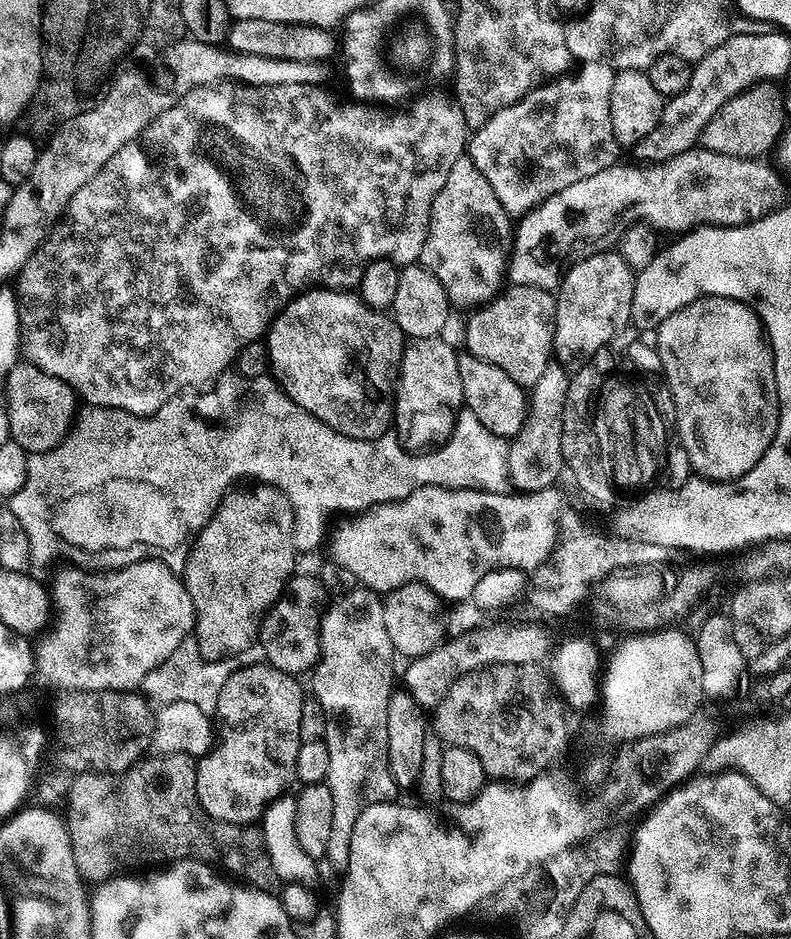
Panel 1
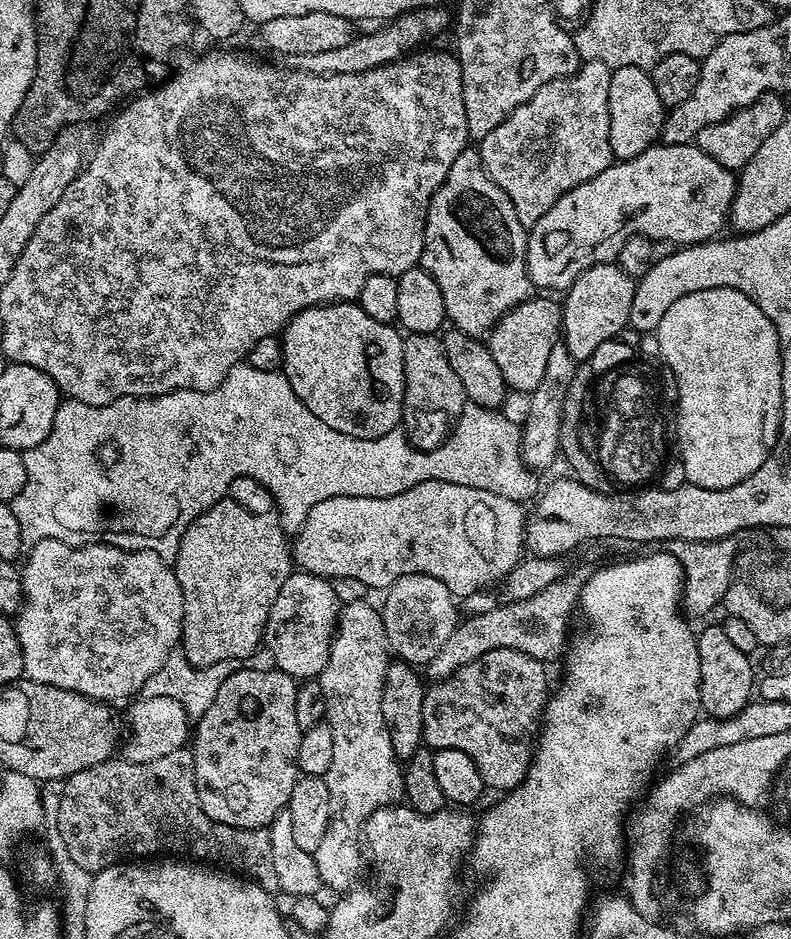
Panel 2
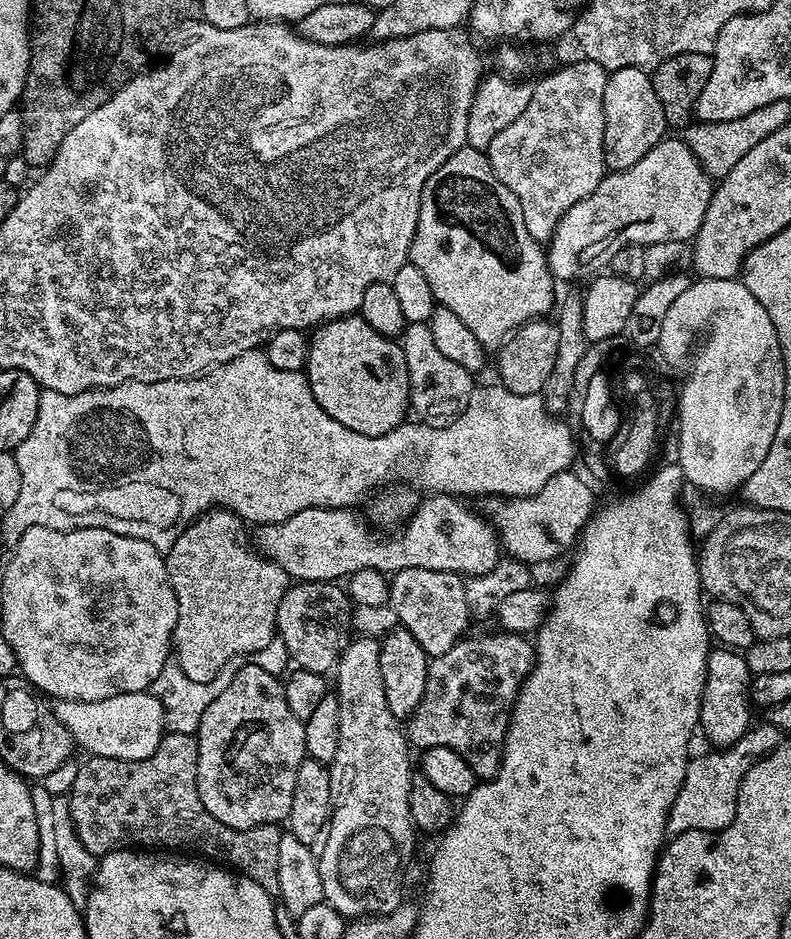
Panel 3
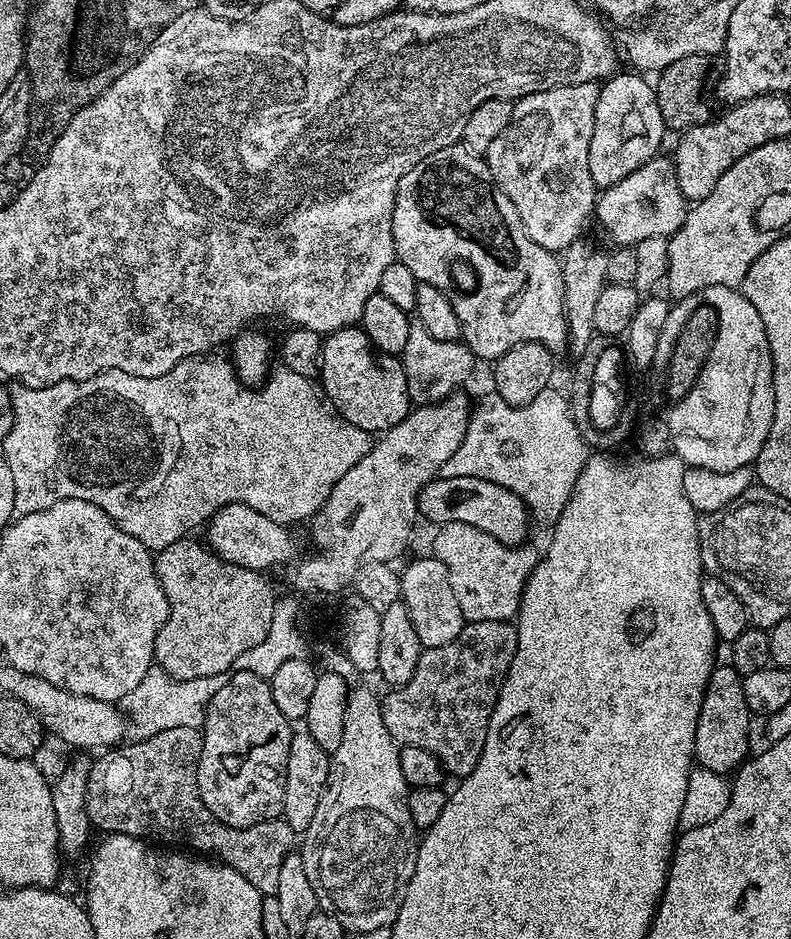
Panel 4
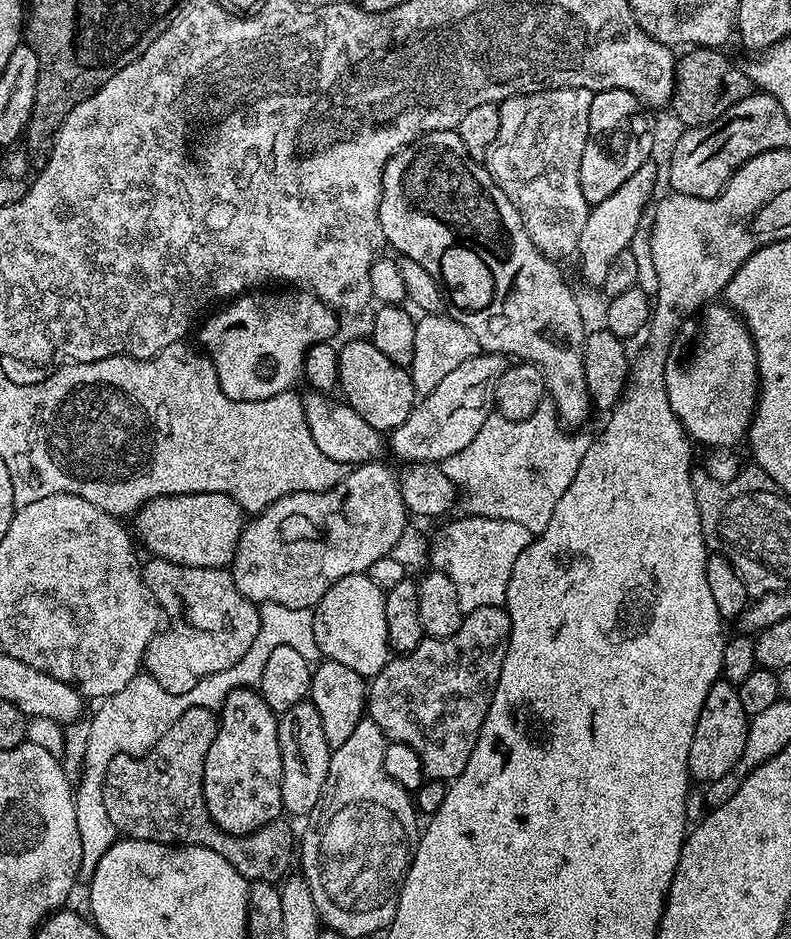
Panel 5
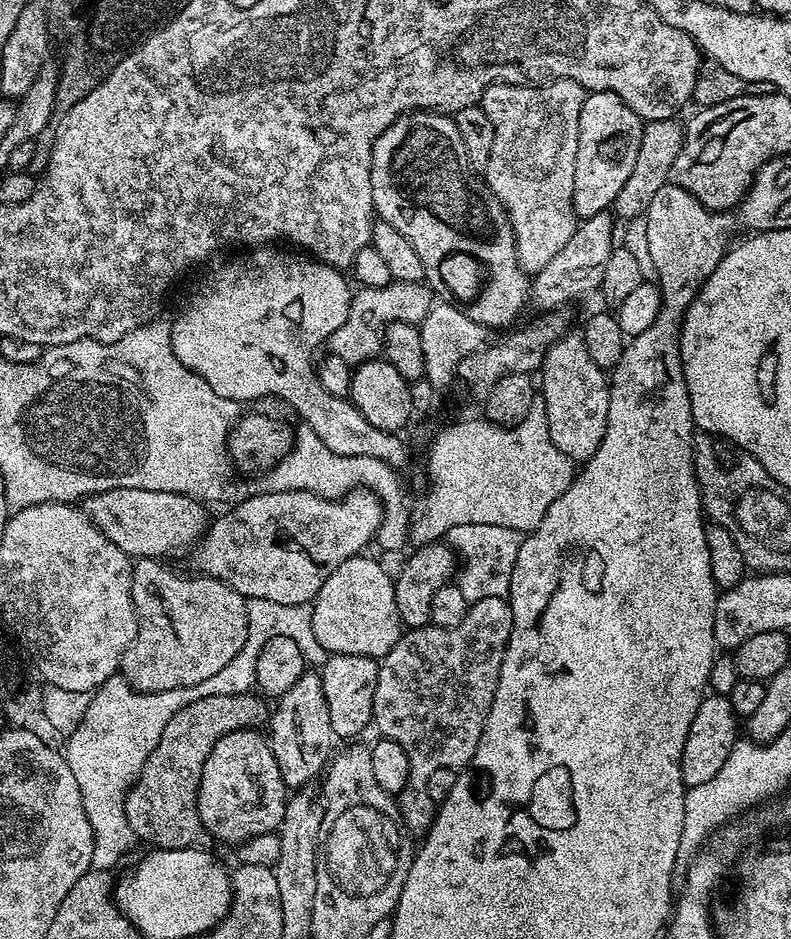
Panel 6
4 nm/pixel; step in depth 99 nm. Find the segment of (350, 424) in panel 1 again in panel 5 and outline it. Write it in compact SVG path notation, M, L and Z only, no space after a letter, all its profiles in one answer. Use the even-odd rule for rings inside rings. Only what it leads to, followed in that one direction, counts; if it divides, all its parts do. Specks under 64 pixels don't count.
M368 338L341 343L338 351L338 388L341 393L344 391L343 403L362 414L362 418L381 434L391 433L392 429L402 426L402 422L410 418L410 410L418 399L411 371L390 362L390 358L386 358L386 354L382 354L382 350L378 350Z

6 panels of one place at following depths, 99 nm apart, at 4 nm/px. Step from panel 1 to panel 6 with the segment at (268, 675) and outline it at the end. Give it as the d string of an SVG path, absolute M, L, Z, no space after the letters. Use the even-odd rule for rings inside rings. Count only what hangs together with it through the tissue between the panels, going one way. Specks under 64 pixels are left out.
M243 728L214 742L200 775L196 809L200 826L213 841L239 846L258 834L276 832L286 814L290 789L284 785L272 745L263 731Z

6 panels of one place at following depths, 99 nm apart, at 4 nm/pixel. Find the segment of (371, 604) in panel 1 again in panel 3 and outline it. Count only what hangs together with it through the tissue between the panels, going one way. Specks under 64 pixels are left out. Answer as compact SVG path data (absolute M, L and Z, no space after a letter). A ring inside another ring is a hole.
M360 636L349 640L344 651L335 664L334 695L338 702L338 754L334 754L330 765L330 798L332 799L332 814L328 817L328 827L318 834L312 848L314 858L318 862L318 874L322 877L324 903L334 906L345 918L367 918L370 916L389 916L398 906L405 903L404 871L412 860L412 851L416 848L418 833L410 818L410 782L414 775L414 760L408 757L410 741L402 727L401 721L390 714L390 706L386 706L386 686L382 686L382 666L380 665L380 640L372 636Z

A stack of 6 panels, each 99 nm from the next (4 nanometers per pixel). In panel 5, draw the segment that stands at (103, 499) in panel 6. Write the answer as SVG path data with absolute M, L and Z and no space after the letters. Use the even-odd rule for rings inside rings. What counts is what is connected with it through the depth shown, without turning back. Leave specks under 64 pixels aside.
M217 492L159 496L144 504L135 513L137 541L158 560L169 560L182 566L227 569L232 563L246 513L234 498Z

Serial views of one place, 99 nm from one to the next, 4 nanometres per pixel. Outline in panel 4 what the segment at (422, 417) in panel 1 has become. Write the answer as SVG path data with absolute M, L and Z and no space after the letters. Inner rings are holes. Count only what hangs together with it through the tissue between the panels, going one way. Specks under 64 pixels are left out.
M413 323L410 330L410 339L406 341L406 350L402 354L404 373L406 374L406 386L408 387L408 398L413 405L437 404L457 391L472 376L472 367L478 364L472 351L467 344L460 340L442 342L434 338L421 326Z

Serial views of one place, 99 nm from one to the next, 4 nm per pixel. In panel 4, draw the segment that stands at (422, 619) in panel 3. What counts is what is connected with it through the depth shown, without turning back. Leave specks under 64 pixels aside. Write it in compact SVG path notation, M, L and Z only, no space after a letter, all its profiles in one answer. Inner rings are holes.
M427 554L421 560L412 560L399 573L401 580L400 599L406 610L410 610L410 622L414 622L414 631L418 634L424 648L446 646L462 634L466 621L458 606L457 596L450 586L450 575L445 562Z

